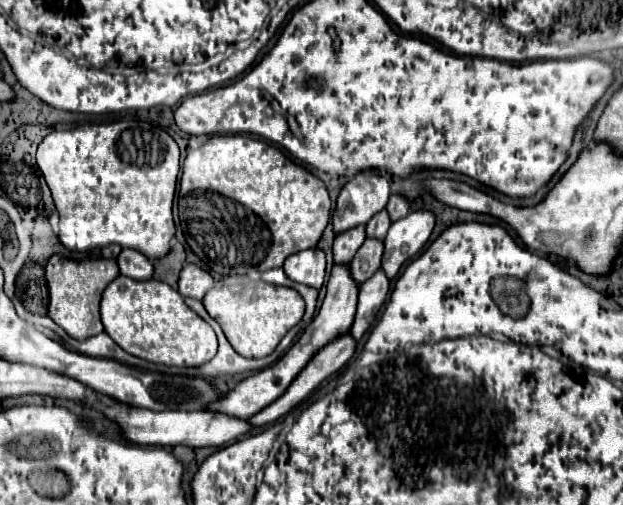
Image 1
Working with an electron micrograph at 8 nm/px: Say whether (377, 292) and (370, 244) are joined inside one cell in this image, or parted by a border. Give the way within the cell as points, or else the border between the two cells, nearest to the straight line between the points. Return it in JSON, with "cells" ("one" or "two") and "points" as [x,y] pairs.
{"cells":"two","points":[[359,287],[361,287],[367,280],[370,280],[371,276],[374,276],[381,269]]}

